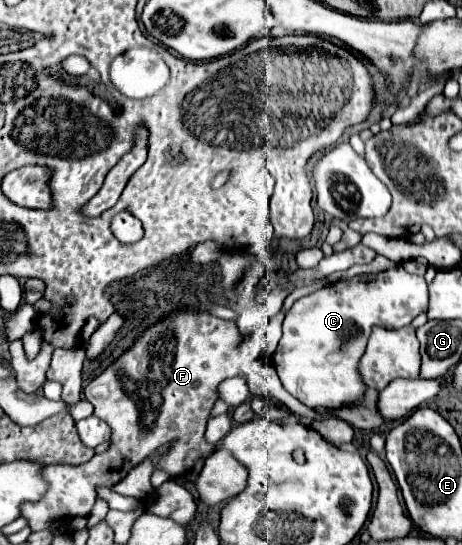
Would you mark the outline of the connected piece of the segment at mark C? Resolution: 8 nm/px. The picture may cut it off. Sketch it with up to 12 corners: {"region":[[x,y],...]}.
{"region":[[403,265],[297,299],[273,367],[313,411],[357,403],[371,327],[427,309]]}

